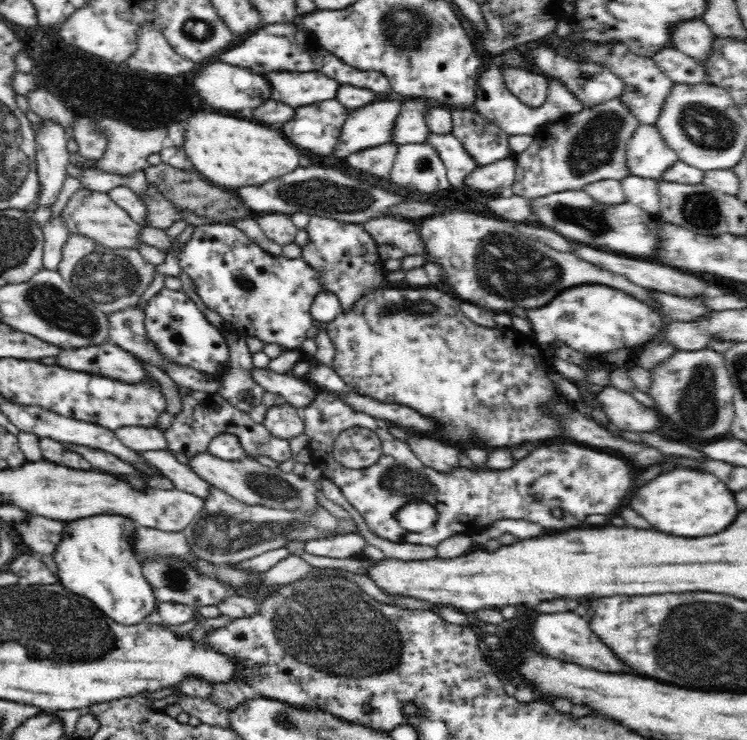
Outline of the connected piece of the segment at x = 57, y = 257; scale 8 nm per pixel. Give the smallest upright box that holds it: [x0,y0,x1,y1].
[42,215,73,271]

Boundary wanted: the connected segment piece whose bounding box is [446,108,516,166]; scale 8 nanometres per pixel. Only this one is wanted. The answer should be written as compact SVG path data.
M451 108L446 112L452 119L452 134L462 141L478 166L494 164L516 154L510 148L509 134L482 118L476 110Z

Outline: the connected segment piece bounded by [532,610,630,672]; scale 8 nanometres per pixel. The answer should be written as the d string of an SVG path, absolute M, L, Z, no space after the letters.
M572 611L559 613L542 613L536 616L532 624L532 634L538 646L548 654L550 658L560 658L564 662L580 664L584 668L594 668L600 672L630 672L626 666L620 666L620 660L608 652L608 648L592 634L588 626L588 620L580 618L580 615Z

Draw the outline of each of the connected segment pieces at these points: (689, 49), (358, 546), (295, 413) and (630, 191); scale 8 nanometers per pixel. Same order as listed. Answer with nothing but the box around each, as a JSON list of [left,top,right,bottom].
[[672,19,715,61],[304,532,366,559],[262,402,305,440],[621,174,660,214]]

